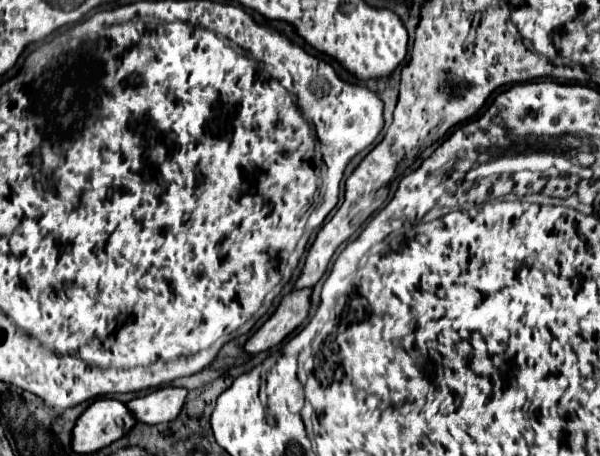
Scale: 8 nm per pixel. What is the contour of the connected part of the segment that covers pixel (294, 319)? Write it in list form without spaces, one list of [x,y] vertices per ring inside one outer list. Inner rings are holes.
[[[295,289],[285,295],[277,307],[277,311],[257,329],[257,333],[245,343],[245,351],[257,355],[279,345],[291,331],[295,331],[309,315],[311,307],[311,291],[313,289]]]

